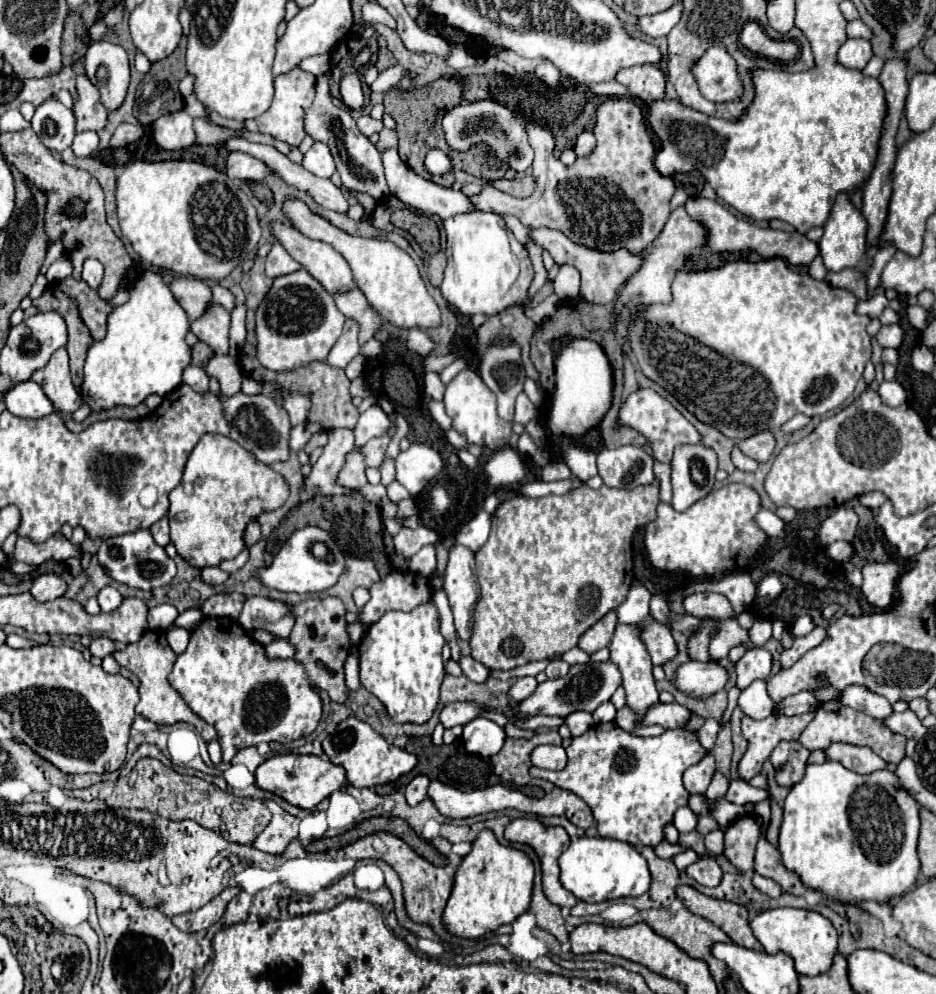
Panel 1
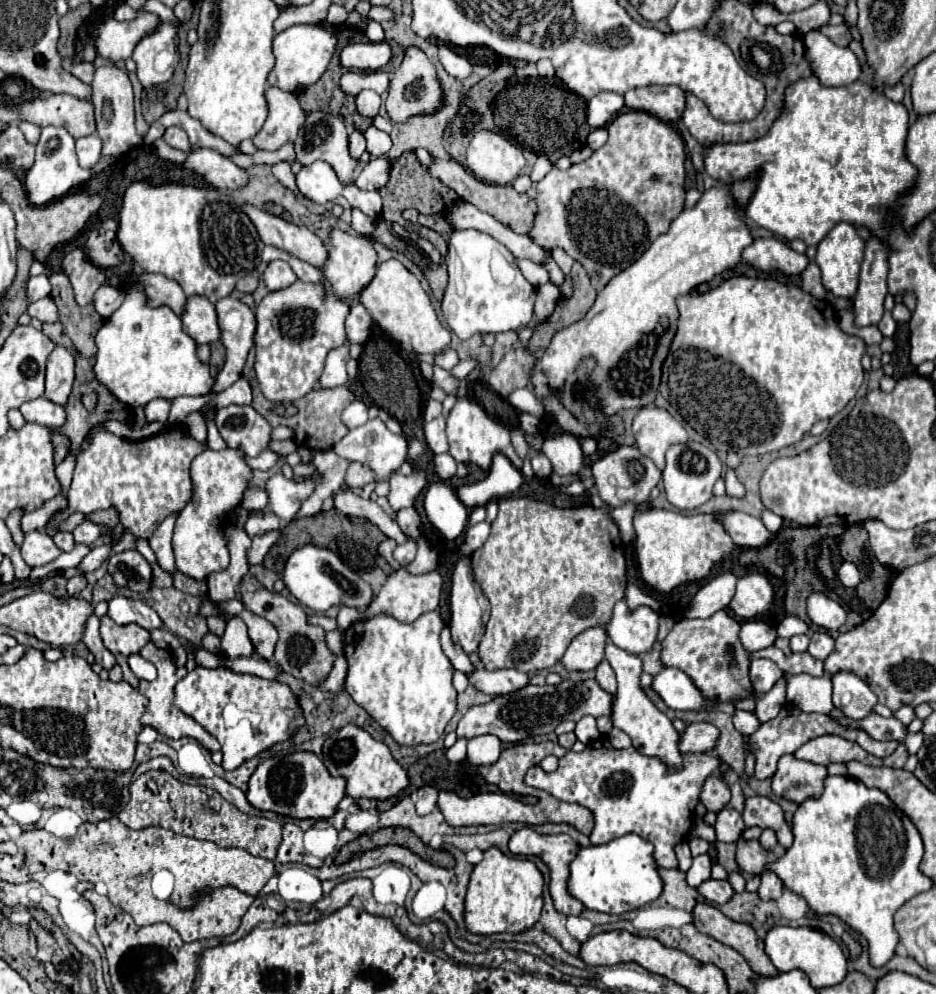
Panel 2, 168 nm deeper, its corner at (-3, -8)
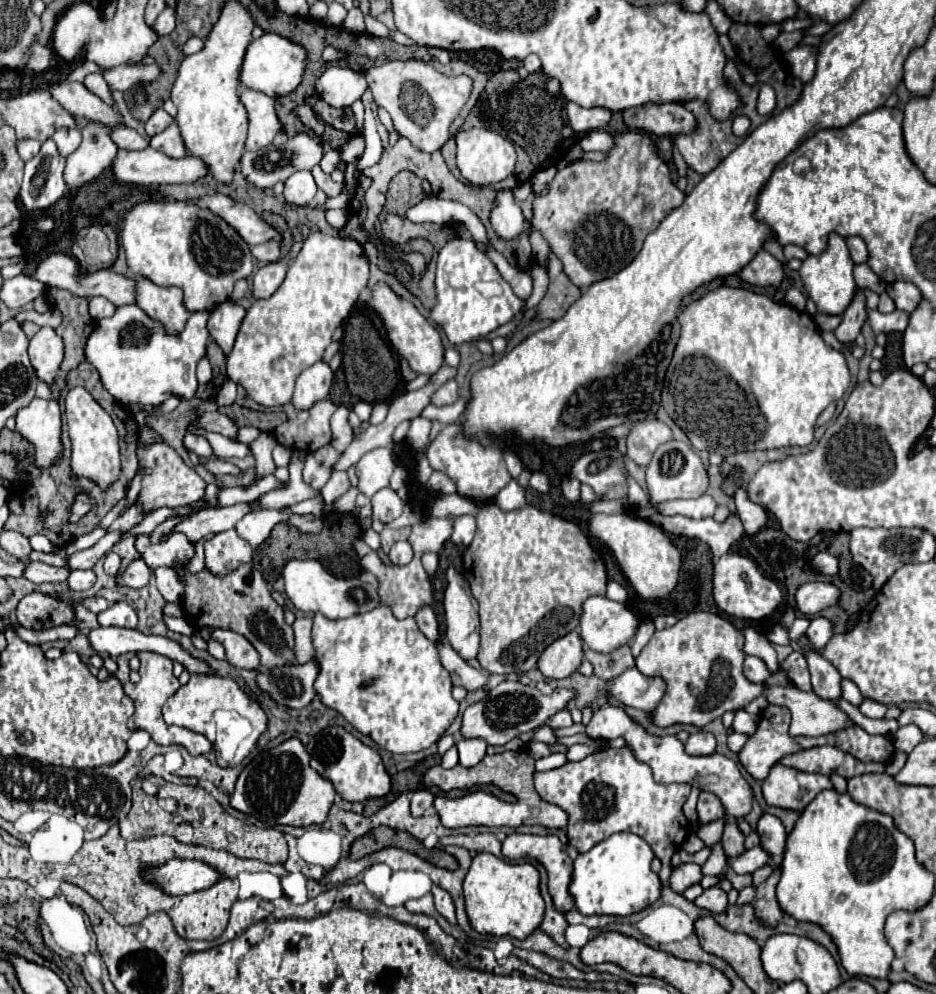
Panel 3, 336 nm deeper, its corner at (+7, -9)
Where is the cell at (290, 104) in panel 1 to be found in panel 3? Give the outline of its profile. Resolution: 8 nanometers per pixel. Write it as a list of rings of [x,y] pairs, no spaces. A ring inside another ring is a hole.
[[[249,88],[239,90],[239,100],[243,102],[249,116],[249,138],[245,142],[245,150],[259,150],[271,144],[281,132],[281,122],[275,114],[275,100]]]

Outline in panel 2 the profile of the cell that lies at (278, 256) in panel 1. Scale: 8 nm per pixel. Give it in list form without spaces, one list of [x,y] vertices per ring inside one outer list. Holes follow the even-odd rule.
[[[271,261],[263,273],[263,281],[269,291],[279,291],[297,281],[291,265],[287,261]]]

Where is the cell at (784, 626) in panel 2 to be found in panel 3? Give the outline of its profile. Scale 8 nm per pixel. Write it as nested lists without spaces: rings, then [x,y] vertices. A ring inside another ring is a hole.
[[[799,616],[799,618],[793,622],[793,626],[789,628],[789,638],[795,642],[797,636],[803,636],[803,634],[805,634],[807,626],[809,626],[809,618],[807,618],[807,616]]]

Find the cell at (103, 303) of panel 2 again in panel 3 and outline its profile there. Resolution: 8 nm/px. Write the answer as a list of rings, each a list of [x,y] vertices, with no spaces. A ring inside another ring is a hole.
[[[101,296],[89,300],[89,314],[95,316],[95,320],[101,320],[101,318],[107,318],[107,316],[113,316],[117,310],[117,306]]]

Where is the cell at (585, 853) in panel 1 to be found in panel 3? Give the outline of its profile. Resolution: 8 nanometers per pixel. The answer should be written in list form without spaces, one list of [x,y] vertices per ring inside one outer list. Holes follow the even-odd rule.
[[[631,832],[613,834],[611,838],[593,846],[589,852],[579,854],[575,860],[573,882],[569,886],[577,910],[585,916],[629,916],[657,902],[657,898],[661,896],[661,880],[651,870],[653,858],[655,856],[649,844],[641,836]]]

